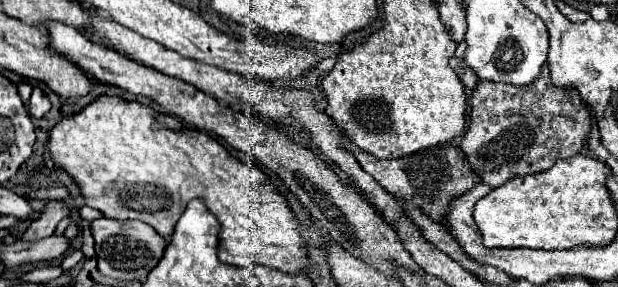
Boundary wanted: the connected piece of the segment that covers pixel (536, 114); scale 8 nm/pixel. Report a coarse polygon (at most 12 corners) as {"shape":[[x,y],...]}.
{"shape":[[545,64],[481,80],[459,148],[491,188],[575,156],[591,114]]}

